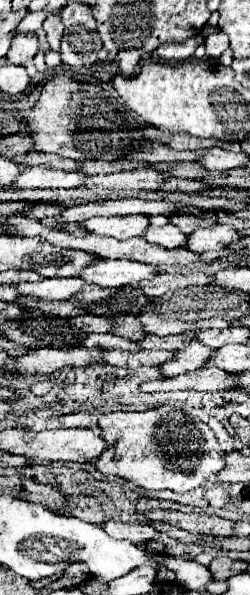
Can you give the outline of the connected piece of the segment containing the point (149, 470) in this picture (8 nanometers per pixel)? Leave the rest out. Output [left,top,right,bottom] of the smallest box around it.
[96,405,224,493]

